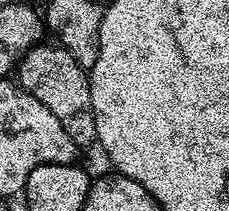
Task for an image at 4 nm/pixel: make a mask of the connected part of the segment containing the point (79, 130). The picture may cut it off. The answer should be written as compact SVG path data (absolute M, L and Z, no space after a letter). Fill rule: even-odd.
M43 42L28 50L25 58L18 63L17 83L26 92L40 98L40 102L44 102L44 106L48 106L48 110L56 114L60 126L64 126L68 138L72 138L74 144L85 146L91 143L93 145L98 135L96 134L96 118L92 110L92 94L87 69L82 68L80 62L76 62L72 54L68 54L68 50L49 43Z

